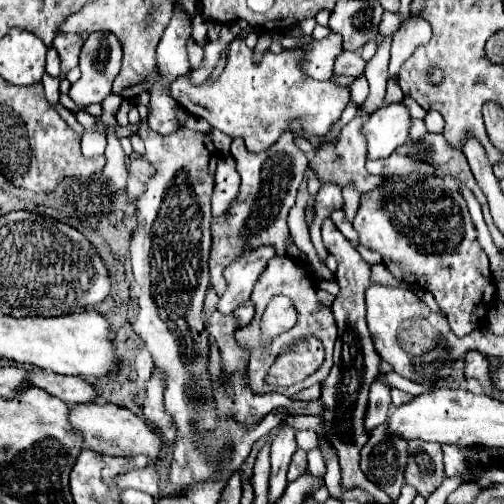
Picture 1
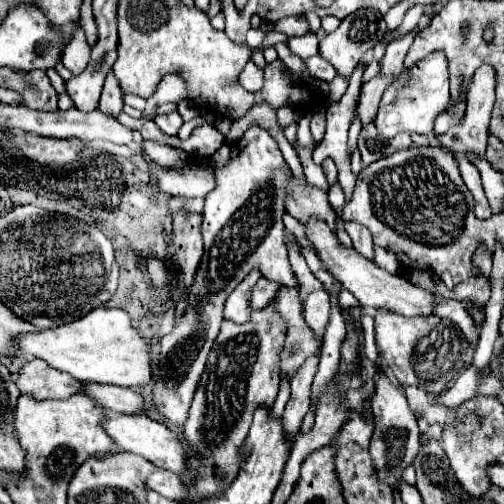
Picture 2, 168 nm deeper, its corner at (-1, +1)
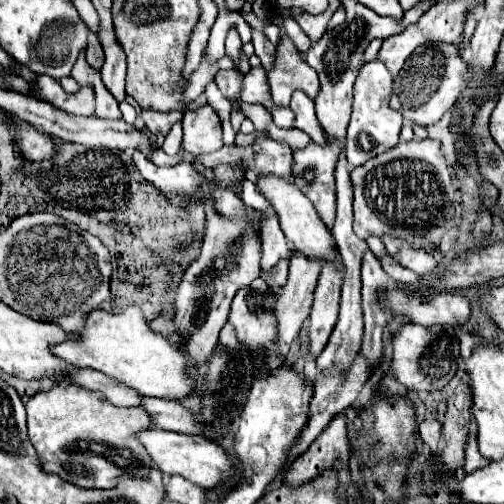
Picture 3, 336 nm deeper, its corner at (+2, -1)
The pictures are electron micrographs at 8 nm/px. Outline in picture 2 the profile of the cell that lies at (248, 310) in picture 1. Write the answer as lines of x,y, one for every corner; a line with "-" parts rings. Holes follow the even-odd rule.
260,279
252,291
252,299
250,299
250,307
252,309
262,309
266,307
272,299
274,293
280,289
280,283
276,281
268,281
268,279

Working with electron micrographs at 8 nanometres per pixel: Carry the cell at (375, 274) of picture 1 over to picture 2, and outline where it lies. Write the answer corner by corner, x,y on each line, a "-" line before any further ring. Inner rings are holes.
436,295
436,299
438,299
438,303
442,303
442,305
436,307
436,313
440,317
448,317
450,321
454,321
462,329
464,337
468,339
468,343
476,343
478,341
478,329
476,329
472,317
468,315
468,311
464,309
464,303
444,299
444,297
438,297
438,295

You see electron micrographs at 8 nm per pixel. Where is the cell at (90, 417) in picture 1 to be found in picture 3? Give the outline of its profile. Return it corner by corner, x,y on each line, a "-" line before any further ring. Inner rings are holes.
143,429
139,431
139,443
147,449
151,461
165,473
165,475
181,475
187,481
211,489
221,481
229,479
233,461
225,453
223,447
207,441
201,435
185,435
175,431
159,431
159,429

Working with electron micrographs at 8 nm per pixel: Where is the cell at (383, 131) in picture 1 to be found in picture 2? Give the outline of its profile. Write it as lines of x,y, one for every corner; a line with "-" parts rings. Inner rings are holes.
434,51
414,63
410,69
404,69
402,75
398,75
384,91
378,115
376,115
376,127
378,133
386,139
394,137
396,133
426,133
430,135
434,129
434,119
444,113
450,105
450,89
448,89
448,61
442,51

